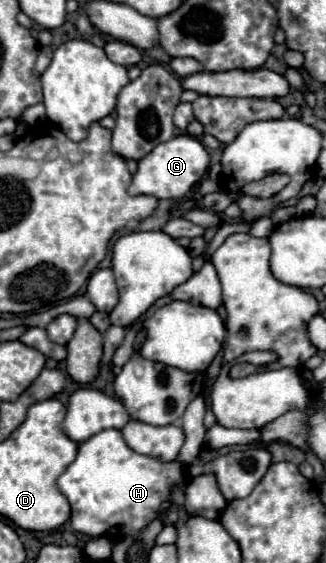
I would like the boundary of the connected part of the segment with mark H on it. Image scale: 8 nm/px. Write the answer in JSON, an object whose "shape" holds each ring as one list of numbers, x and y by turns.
{"shape":[[101,430,79,444,77,458,59,476,57,486,71,504,73,530,91,538,109,536,111,540,119,540,121,536,135,536,147,528,151,520,159,518,165,500,173,506,169,510,169,520,175,520,175,508,185,502,185,486,189,478,187,464,177,460,163,462,137,454,125,444,121,430]]}

